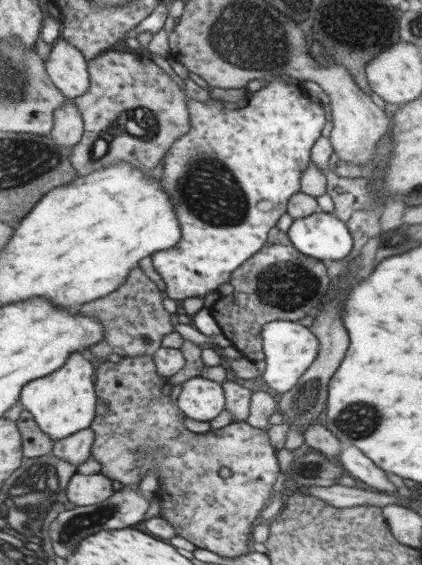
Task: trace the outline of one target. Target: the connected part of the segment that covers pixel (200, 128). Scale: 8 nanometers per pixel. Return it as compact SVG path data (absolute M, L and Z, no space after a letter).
M274 78L265 82L258 92L250 92L243 99L235 101L235 103L216 100L201 103L201 101L189 98L187 108L190 109L191 131L187 131L181 139L177 139L171 145L171 151L167 151L167 159L163 159L163 167L161 167L161 173L163 173L163 177L161 177L163 191L167 191L167 195L171 195L171 203L175 203L175 215L179 215L179 227L183 227L183 243L177 243L179 247L171 247L170 250L163 250L150 256L153 269L160 275L165 285L165 290L163 291L164 297L174 300L188 297L203 298L210 291L216 291L221 283L230 280L230 275L238 269L239 265L261 249L267 239L269 229L275 226L278 223L278 219L286 212L285 205L287 205L289 197L293 197L294 194L300 191L301 172L311 162L311 145L319 137L321 127L325 123L323 109L319 105L311 103L299 91L297 85Z

